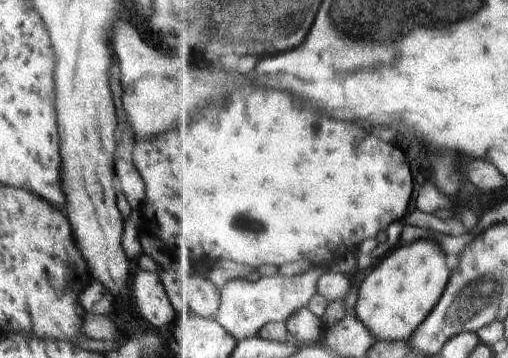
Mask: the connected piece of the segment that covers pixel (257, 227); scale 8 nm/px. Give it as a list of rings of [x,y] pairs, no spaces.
[[[256,85],[254,89],[256,91],[252,91],[252,95],[244,95],[244,91],[240,91],[236,99],[228,99],[228,103],[216,103],[216,107],[212,107],[212,111],[204,113],[198,121],[194,121],[190,129],[188,125],[182,125],[182,129],[168,131],[154,141],[148,139],[148,141],[138,141],[134,145],[132,161],[136,171],[140,173],[146,190],[144,211],[147,218],[144,222],[144,230],[164,241],[164,249],[168,251],[170,257],[182,263],[193,263],[197,268],[228,259],[246,264],[251,269],[262,265],[276,265],[279,268],[296,261],[309,261],[315,267],[325,267],[329,270],[334,262],[356,253],[358,245],[363,241],[378,237],[396,219],[406,219],[406,215],[412,213],[414,191],[417,192],[418,189],[402,149],[384,143],[382,139],[374,137],[356,123],[336,121],[320,113],[316,107],[304,107],[300,99],[292,99],[292,95],[284,95],[284,91],[268,91],[268,87],[262,85]]]

